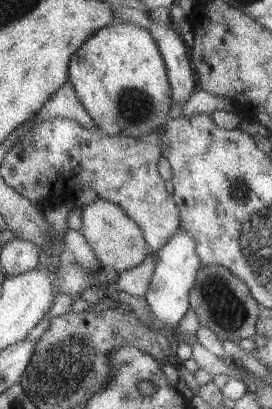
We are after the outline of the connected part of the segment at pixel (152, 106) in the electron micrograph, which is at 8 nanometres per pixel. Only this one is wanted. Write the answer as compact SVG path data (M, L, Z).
M116 20L100 28L70 58L68 77L80 98L80 103L106 138L113 135L144 138L158 131L170 119L168 111L173 104L166 65L152 34L138 25Z

